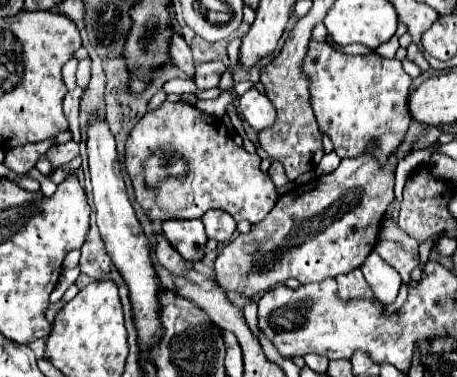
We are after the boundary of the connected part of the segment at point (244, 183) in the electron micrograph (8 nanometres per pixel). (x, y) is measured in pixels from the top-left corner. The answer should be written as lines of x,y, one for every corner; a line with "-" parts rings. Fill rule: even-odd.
164,102
160,108
146,112
126,142
126,170
132,178
138,204
150,220
158,222
166,218
202,218
208,210
220,208
236,222
248,220
256,224
280,198
270,174
260,170
260,156
236,146
220,118
206,116
188,102
-
154,148
176,150
186,160
188,174
184,178
172,178
160,188
146,186
144,162
152,156

